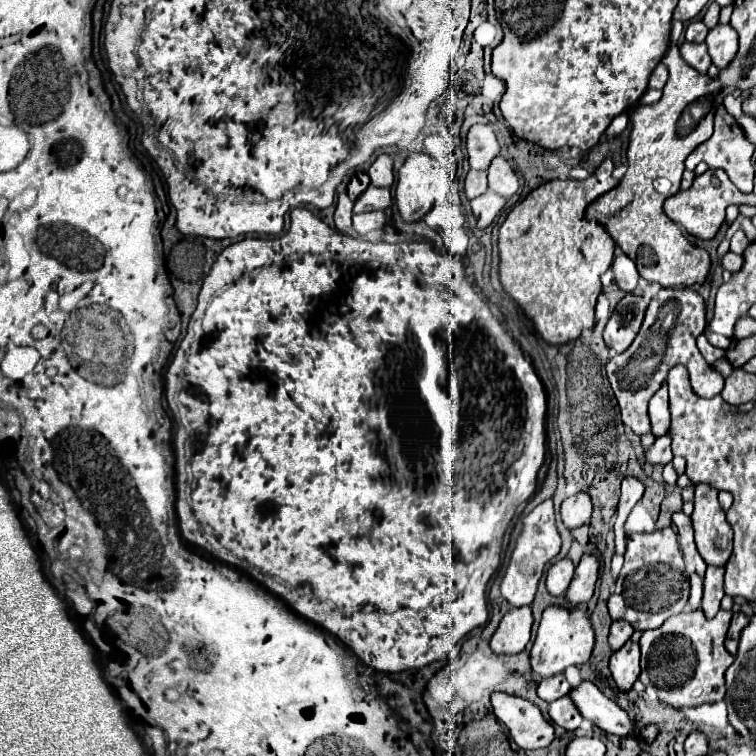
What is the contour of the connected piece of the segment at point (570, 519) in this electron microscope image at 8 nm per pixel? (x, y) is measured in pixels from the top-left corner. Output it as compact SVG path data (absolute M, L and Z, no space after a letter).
M580 491L572 497L566 497L564 503L562 503L562 509L560 509L560 515L562 515L562 521L568 529L576 529L584 523L590 521L590 515L592 515L592 499L588 493Z

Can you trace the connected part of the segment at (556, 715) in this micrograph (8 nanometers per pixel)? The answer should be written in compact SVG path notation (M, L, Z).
M562 697L562 699L550 703L550 719L556 725L564 727L566 731L574 731L584 721L584 717L580 715L580 711L576 711L576 709L578 707L574 705L574 701L570 697Z

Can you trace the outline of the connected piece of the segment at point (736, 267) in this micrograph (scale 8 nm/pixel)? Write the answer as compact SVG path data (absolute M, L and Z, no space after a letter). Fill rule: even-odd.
M728 251L721 260L721 266L731 273L735 273L741 269L743 261L744 260L742 256Z

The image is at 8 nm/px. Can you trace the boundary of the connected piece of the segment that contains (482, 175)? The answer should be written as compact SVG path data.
M472 169L466 177L466 183L464 183L464 191L466 191L466 197L468 199L476 199L478 195L486 193L488 189L488 179L486 179L486 171L476 171Z

